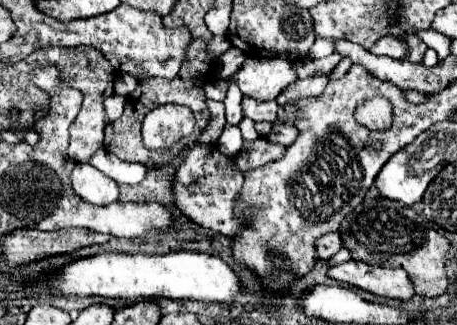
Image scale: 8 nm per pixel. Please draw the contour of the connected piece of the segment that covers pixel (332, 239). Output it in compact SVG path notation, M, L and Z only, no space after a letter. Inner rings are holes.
M327 233L325 237L321 237L321 241L317 241L317 253L325 261L331 255L335 255L339 249L341 249L341 237L339 237L339 233Z

